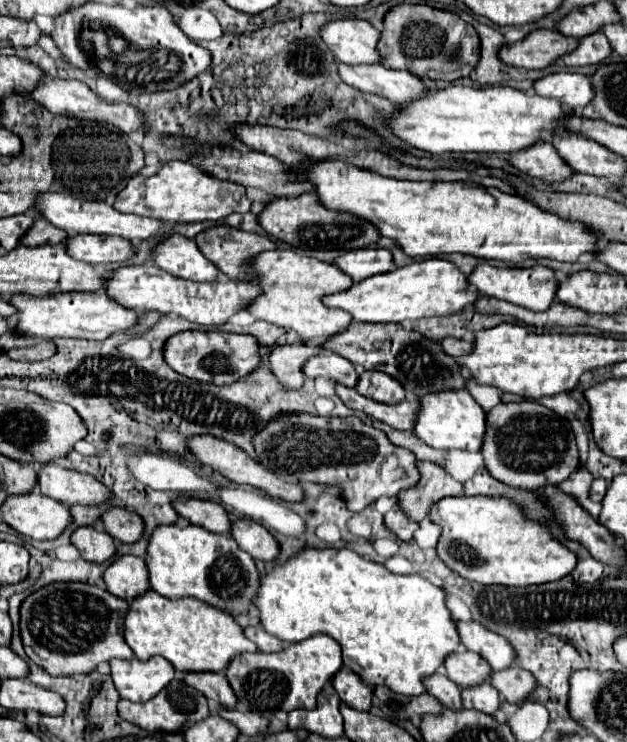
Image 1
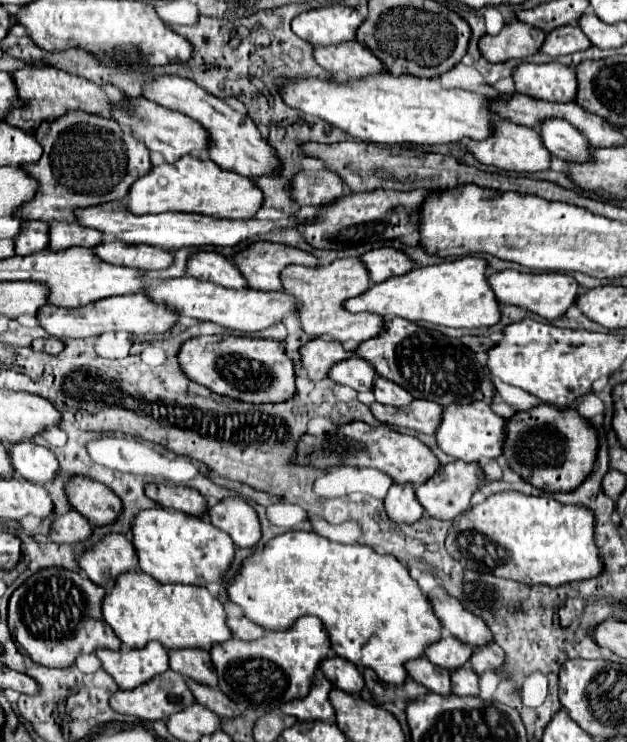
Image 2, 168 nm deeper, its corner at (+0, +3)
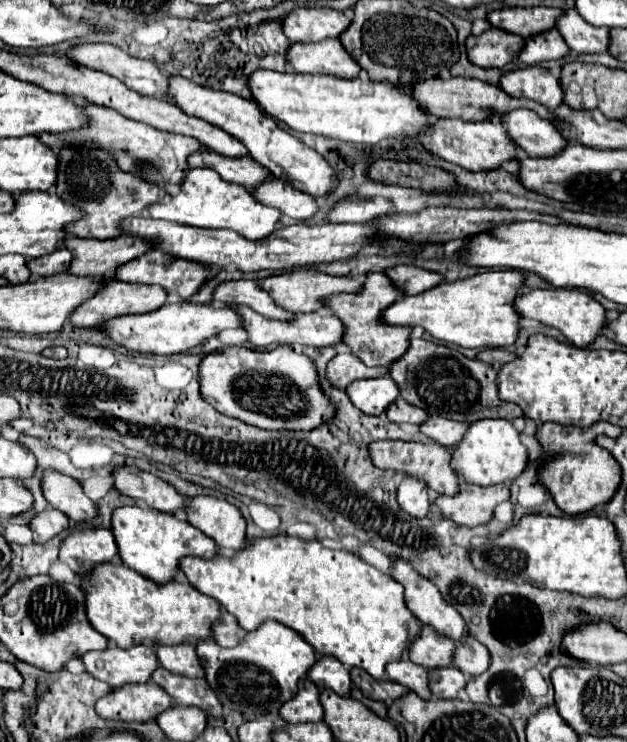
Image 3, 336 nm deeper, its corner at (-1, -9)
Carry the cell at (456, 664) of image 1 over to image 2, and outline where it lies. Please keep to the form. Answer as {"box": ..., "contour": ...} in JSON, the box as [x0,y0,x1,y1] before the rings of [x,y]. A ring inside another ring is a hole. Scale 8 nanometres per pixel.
{"box":[426,636,472,670],"contour":[[[444,636],[442,640],[438,640],[436,644],[432,644],[426,650],[426,656],[432,664],[436,664],[440,668],[458,670],[470,660],[472,648],[454,636]]]}

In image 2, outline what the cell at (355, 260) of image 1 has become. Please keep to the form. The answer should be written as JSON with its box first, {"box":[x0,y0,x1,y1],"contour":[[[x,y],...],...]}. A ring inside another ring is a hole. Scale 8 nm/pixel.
{"box":[360,246,412,284],"contour":[[[380,246],[380,248],[372,248],[368,252],[364,252],[360,256],[362,264],[366,266],[368,274],[370,274],[370,284],[378,284],[384,282],[390,276],[398,276],[404,274],[412,268],[410,258],[394,248],[394,246]]]}

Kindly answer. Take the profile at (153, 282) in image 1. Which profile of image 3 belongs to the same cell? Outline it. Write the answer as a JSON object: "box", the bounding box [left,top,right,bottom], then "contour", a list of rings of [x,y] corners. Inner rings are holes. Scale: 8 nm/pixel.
{"box":[233,306,345,348],"contour":[[[233,306],[233,308],[241,314],[243,328],[249,332],[249,342],[257,348],[263,348],[269,344],[301,344],[301,346],[313,346],[313,348],[327,348],[343,342],[343,334],[345,334],[343,322],[329,308],[321,308],[319,312],[311,312],[311,314],[297,314],[295,320],[291,322],[265,318],[247,306]]]}

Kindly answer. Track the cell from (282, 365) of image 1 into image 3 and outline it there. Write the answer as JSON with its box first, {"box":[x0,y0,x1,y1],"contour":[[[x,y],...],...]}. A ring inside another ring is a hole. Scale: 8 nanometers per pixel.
{"box":[327,354,389,388],"contour":[[[337,354],[327,366],[327,378],[339,388],[347,388],[355,380],[381,376],[389,376],[389,368],[367,368],[355,354]]]}

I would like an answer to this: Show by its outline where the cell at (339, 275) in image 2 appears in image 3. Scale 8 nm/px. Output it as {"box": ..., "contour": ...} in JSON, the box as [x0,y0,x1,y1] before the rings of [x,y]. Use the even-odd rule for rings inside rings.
{"box":[327,272,411,368],"contour":[[[379,272],[379,274],[369,274],[367,276],[367,280],[363,284],[363,292],[359,292],[359,294],[335,294],[327,300],[327,306],[345,324],[345,334],[347,336],[343,336],[343,342],[347,346],[351,346],[353,354],[363,364],[367,364],[367,366],[385,366],[387,368],[395,360],[399,360],[399,356],[403,356],[403,352],[407,352],[411,328],[407,328],[407,326],[389,326],[381,318],[383,310],[387,306],[391,306],[397,298],[403,298],[403,296],[405,294],[389,280],[389,276]]]}

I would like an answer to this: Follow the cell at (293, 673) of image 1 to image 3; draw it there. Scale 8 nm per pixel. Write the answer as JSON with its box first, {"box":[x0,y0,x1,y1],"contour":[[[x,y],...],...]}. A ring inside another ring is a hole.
{"box":[195,620,315,718],"contour":[[[267,620],[259,628],[247,632],[235,648],[223,648],[215,640],[199,640],[199,644],[195,646],[195,652],[199,656],[199,662],[203,664],[205,680],[209,682],[213,692],[217,694],[223,708],[225,710],[237,710],[237,712],[245,714],[247,718],[253,718],[257,714],[267,714],[267,712],[277,714],[279,706],[297,694],[299,678],[305,676],[305,672],[315,662],[313,648],[295,630],[285,628],[283,624],[279,624],[275,620]]]}

